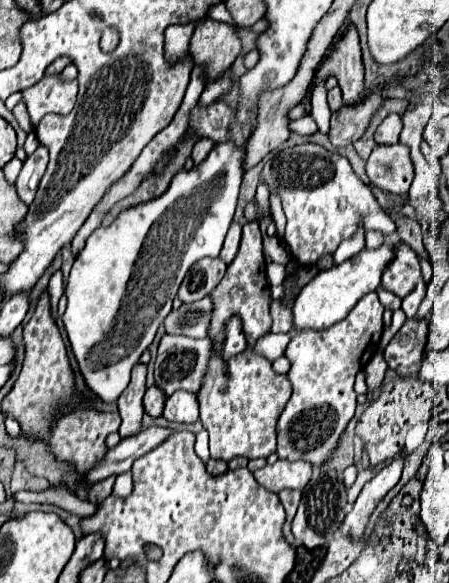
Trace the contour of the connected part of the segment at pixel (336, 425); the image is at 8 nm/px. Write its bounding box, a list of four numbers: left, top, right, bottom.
[277,292,383,464]

